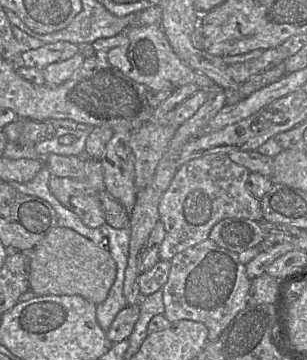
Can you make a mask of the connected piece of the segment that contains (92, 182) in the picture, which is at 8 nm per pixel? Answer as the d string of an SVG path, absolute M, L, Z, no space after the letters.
M88 157L83 180L51 176L49 189L58 201L76 213L90 228L105 223L100 194L106 190L103 168L99 159Z

